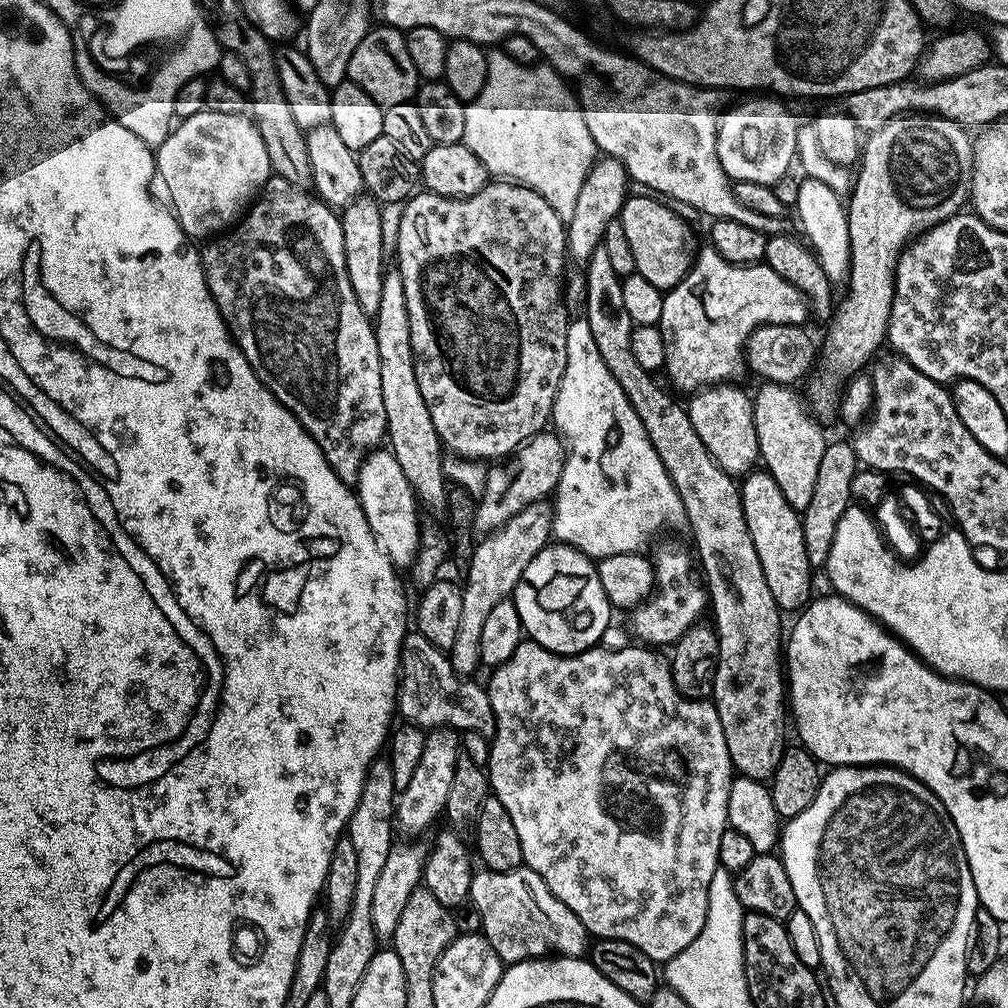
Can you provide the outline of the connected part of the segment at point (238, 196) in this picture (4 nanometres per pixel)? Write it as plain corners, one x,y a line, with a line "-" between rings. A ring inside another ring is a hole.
207,110
179,121
155,149
158,180
164,183
172,199
171,211
184,233
193,241
204,242
225,230
231,229
248,211
260,195
260,189
273,175
270,154
266,154
266,142
258,134
255,124
244,114
214,114

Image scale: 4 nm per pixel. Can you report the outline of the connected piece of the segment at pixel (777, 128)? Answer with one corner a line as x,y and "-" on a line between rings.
760,98
764,100
748,100
744,108
732,108
720,117
718,126
718,142
716,143
716,157
720,159
720,171
725,177
729,176
732,182
745,180
746,182
762,182
776,184
786,175
789,175
791,166
797,159
796,142
798,127
796,120
783,108
781,101
776,98

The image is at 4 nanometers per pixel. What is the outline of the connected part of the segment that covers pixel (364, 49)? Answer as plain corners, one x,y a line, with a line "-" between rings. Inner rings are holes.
391,26
379,27
373,27
350,55
347,79
362,86
362,90
366,90
366,94
370,94
370,98
374,98
374,102
378,102
378,106
385,109
409,103
422,81
418,70
414,70
410,50
406,50
404,32

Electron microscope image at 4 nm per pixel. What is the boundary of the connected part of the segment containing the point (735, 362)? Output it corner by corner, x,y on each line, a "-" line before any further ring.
711,246
695,253
692,268
686,274
678,286
667,289
664,292
662,302
662,318
659,322
659,330
662,334
662,342
666,346
666,362
663,371
668,372
668,380
671,387
677,393
691,394
702,388
714,384
732,382
736,375
746,368
744,359
744,347
755,328
761,328
767,324
799,324
809,319
810,305
805,296
782,274
770,270
770,266
763,262
759,264
731,264
718,254
718,250

